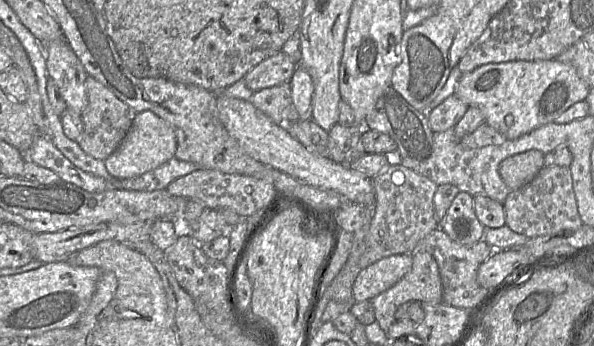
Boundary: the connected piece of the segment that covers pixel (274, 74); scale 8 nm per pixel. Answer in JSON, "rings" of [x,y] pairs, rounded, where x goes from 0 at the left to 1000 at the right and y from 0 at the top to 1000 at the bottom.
{"rings":[[[471,147],[431,188],[411,228],[414,246],[431,266],[487,240],[500,191],[483,156]]]}

